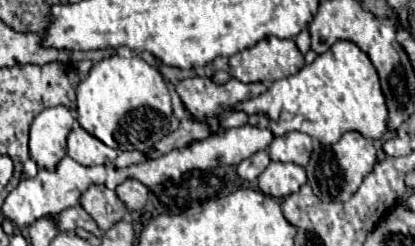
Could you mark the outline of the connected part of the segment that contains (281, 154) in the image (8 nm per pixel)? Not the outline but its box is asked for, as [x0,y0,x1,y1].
[269,132,313,166]

